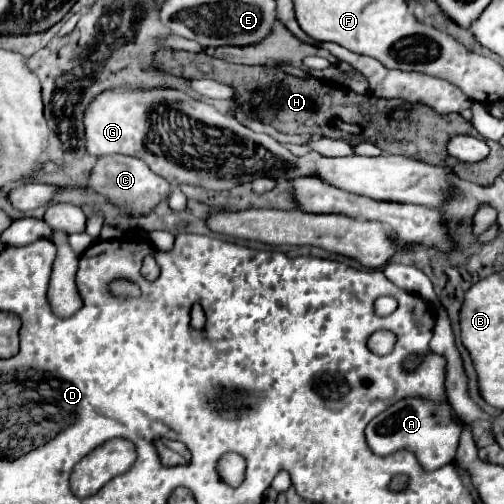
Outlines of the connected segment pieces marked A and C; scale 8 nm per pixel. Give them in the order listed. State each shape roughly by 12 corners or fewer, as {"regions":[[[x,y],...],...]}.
{"regions":[[[404,397],[366,425],[374,455],[412,451],[426,471],[454,461],[448,401]],[[128,155],[98,157],[88,189],[128,217],[168,197],[166,179]]]}

